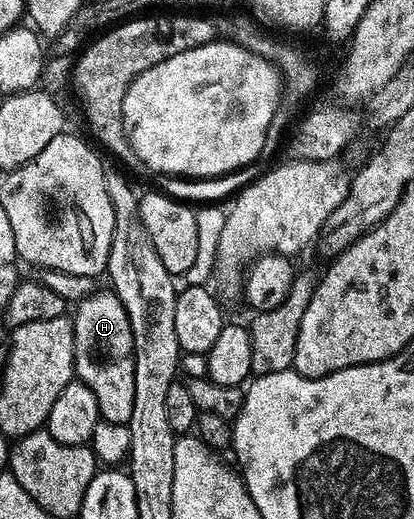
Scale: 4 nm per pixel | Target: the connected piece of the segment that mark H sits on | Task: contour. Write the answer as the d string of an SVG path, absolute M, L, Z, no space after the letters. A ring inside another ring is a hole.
M97 290L92 295L80 301L72 309L71 319L73 322L73 333L75 334L75 366L73 367L76 379L81 380L91 390L91 394L95 394L95 402L101 411L102 420L110 420L111 422L119 422L120 424L128 424L131 418L131 409L135 403L135 342L131 334L131 322L127 318L127 310L123 308L123 302L119 302L119 298L111 290Z

